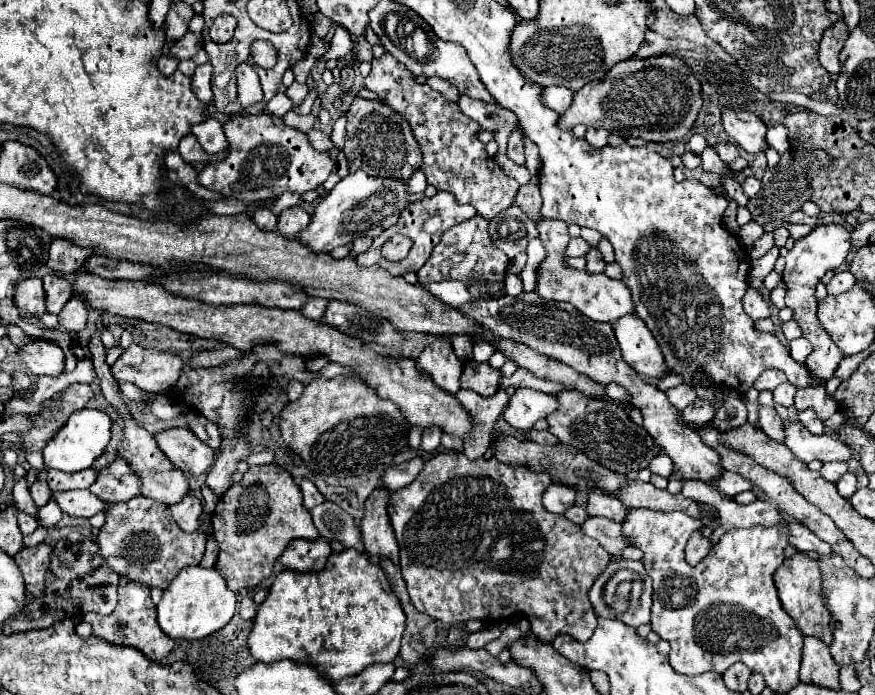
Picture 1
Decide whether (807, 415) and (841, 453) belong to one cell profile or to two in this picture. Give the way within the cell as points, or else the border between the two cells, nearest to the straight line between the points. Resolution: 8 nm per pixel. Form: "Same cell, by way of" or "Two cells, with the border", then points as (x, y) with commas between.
Two cells, with the border (799, 421), (802, 423), (802, 426), (804, 426), (804, 428), (806, 428), (806, 430), (809, 430), (812, 434), (820, 435), (826, 432)

